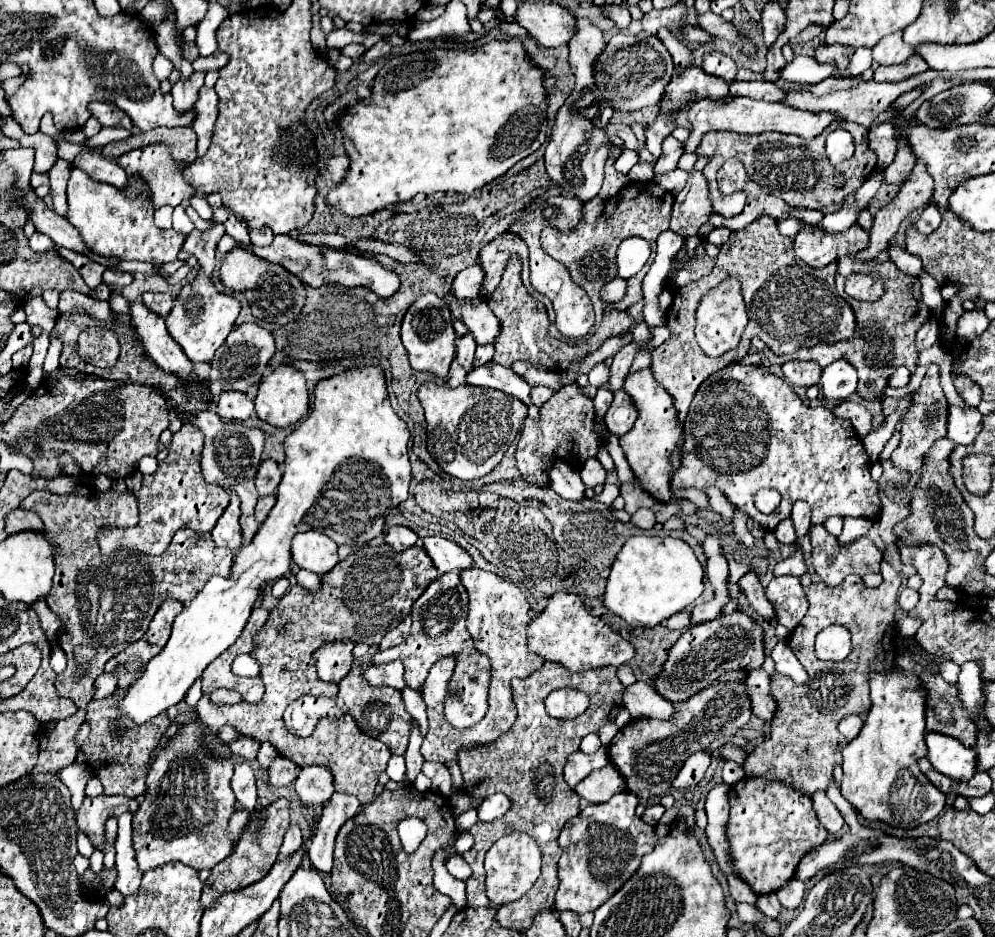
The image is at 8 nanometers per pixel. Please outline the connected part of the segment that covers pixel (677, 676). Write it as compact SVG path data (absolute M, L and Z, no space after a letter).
M734 611L730 615L720 615L712 621L688 627L680 635L680 639L672 645L660 675L654 677L654 689L670 703L686 701L688 697L712 685L722 673L732 669L752 671L762 667L762 663L764 663L764 643L760 625L744 611Z

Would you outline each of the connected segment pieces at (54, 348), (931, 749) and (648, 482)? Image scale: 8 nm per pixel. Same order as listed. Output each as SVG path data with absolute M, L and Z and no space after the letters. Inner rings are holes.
M52 339L50 341L50 349L48 349L48 355L46 355L46 361L44 361L44 373L54 373L58 365L58 355L60 355L60 339Z
M928 733L926 735L928 745L928 759L936 771L940 771L946 777L968 781L972 779L976 771L976 751L972 747L960 745L960 741L952 737L944 737L942 733Z
M642 369L638 373L632 373L624 381L626 393L634 399L638 407L638 419L634 427L620 437L620 447L638 479L642 489L650 493L656 501L668 503L672 493L670 493L670 463L668 457L676 449L678 439L682 435L682 425L678 423L678 413L672 405L672 397L662 385L652 377L650 369Z

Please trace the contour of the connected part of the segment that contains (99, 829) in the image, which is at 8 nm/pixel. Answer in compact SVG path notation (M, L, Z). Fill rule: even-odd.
M100 795L94 799L86 797L78 811L78 827L82 833L86 833L90 843L104 853L106 821L110 817L120 817L124 811L130 811L134 815L136 809L138 801L124 795Z

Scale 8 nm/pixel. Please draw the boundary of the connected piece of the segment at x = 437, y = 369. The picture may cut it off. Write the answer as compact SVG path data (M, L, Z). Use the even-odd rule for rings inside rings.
M434 293L422 295L414 305L410 305L410 309L406 311L404 319L402 319L402 343L408 351L408 359L412 369L416 371L428 371L434 373L438 377L446 377L450 363L454 359L454 341L456 341L456 333L452 327L452 315L450 315L450 307L448 301L444 297L438 297Z

